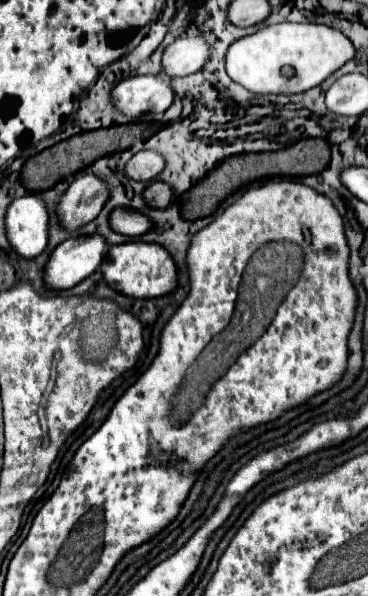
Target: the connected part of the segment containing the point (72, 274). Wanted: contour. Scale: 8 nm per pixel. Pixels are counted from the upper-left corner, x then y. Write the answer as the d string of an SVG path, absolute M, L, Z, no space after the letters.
M78 236L62 242L50 254L44 266L44 284L48 290L68 290L88 278L106 256L102 236Z

